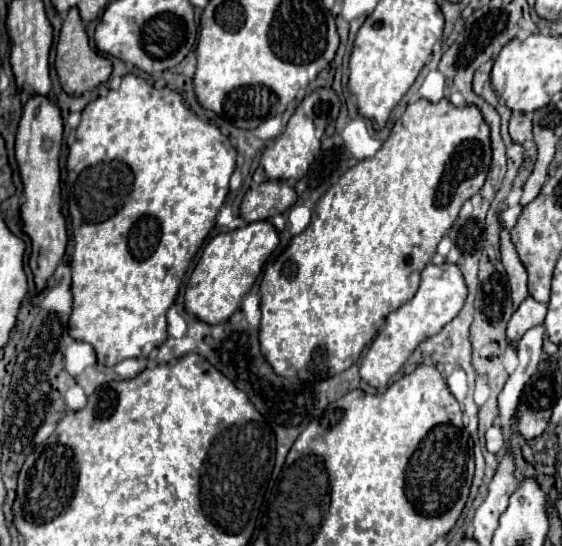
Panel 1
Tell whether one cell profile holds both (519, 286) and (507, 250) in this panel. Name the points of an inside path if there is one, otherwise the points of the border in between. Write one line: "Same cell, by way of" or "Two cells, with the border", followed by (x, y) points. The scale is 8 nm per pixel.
Same cell, by way of (518, 268)

